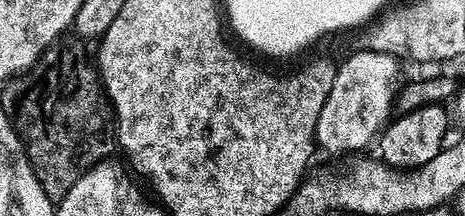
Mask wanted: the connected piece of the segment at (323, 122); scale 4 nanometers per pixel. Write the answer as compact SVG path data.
M361 48L343 62L341 60L336 67L329 97L318 115L316 143L333 154L353 152L370 141L372 143L386 125L393 108L397 93L397 67L399 62L395 57L368 48Z

